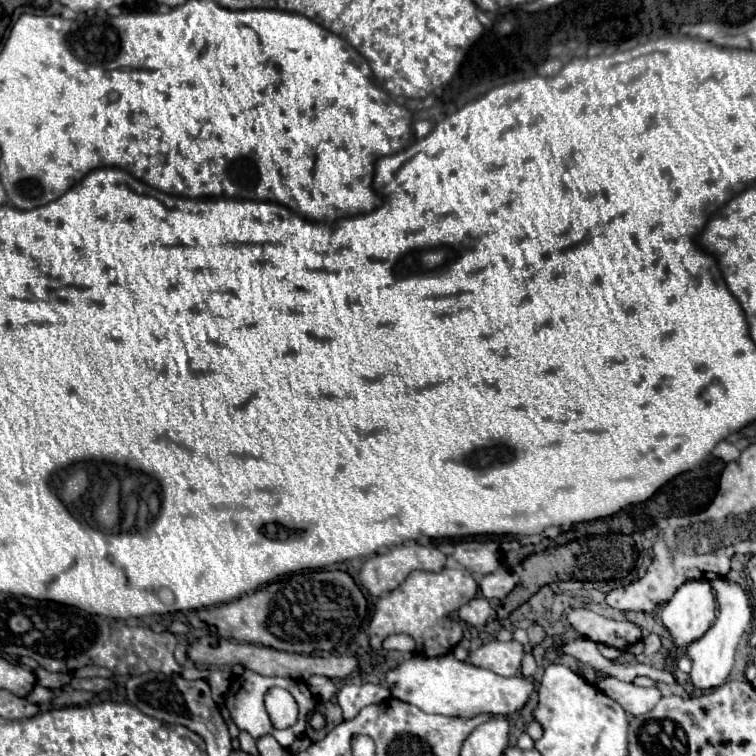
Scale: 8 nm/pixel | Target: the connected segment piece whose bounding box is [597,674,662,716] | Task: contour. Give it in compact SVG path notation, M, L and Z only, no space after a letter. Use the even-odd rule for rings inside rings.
M606 674L599 679L597 687L610 698L614 698L618 704L622 704L632 716L650 712L662 698L658 688L636 688L632 683L619 681Z

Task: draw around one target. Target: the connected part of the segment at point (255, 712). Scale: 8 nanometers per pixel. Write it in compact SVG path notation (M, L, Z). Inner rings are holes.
M246 670L242 676L238 676L238 680L234 680L234 682L230 684L230 690L228 690L228 694L226 694L226 706L228 706L230 716L232 716L232 720L236 722L236 726L238 726L240 730L246 730L254 740L270 734L270 736L274 736L274 738L278 740L280 746L288 748L288 746L292 744L292 740L296 740L298 734L300 734L300 736L304 734L304 728L306 728L306 722L308 722L308 714L316 710L316 698L310 694L310 690L308 690L308 696L306 696L306 694L300 690L298 684L302 684L302 682L296 682L296 680L292 680L292 678L276 678L276 676L274 676L274 678L268 678L268 676L260 676L260 674L252 672L252 670ZM270 686L286 688L286 690L290 690L292 696L296 698L298 708L300 708L300 714L298 714L298 722L296 722L294 726L284 728L284 730L276 730L276 728L274 728L274 724L272 724L272 720L270 720L270 716L268 716L268 712L266 712L266 706L264 706L264 694L266 694L266 690L268 690Z

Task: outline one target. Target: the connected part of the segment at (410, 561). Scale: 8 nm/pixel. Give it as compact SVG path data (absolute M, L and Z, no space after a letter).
M404 544L404 546L396 546L392 548L388 554L376 554L372 558L368 558L360 572L358 572L358 580L360 584L368 590L368 594L372 596L380 596L384 592L394 590L396 586L400 586L404 582L404 578L412 572L412 570L430 570L430 572L440 572L446 564L446 556L434 548L434 546L420 546L420 544Z

